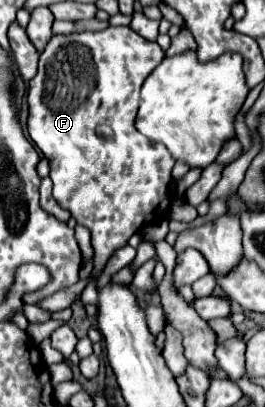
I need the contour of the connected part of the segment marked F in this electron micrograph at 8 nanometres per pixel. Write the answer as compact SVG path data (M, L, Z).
M130 27L54 35L40 55L38 73L28 81L28 135L50 161L54 199L72 213L78 225L88 227L92 233L96 251L92 275L98 275L112 253L118 247L124 247L142 225L162 221L170 211L172 167L176 161L162 143L150 141L134 127L140 107L140 87L162 57L164 51L158 43L138 37Z

